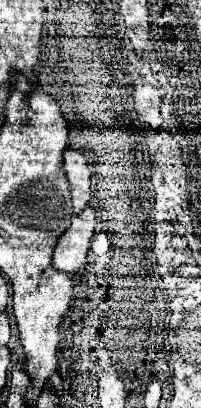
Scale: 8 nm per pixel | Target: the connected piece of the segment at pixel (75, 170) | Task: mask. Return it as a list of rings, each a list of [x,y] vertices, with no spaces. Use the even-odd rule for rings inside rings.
[[[64,150],[64,172],[70,184],[74,214],[80,214],[88,206],[88,198],[92,198],[92,166],[88,166],[88,158],[80,150]]]

